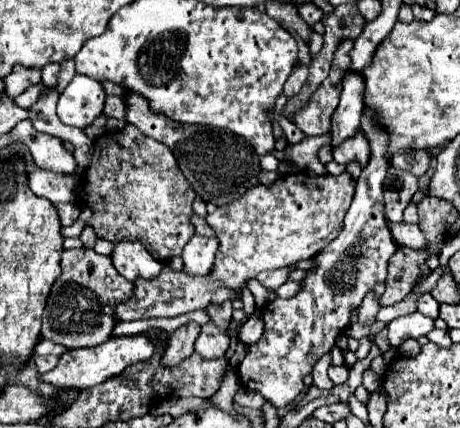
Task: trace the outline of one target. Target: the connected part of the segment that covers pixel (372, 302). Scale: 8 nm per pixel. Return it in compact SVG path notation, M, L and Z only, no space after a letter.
M380 284L380 286L372 288L372 290L366 294L364 302L360 304L360 312L362 312L362 314L358 314L358 318L360 318L360 324L372 324L372 322L374 322L374 316L376 316L381 308L378 298L382 296L384 290L384 284Z

